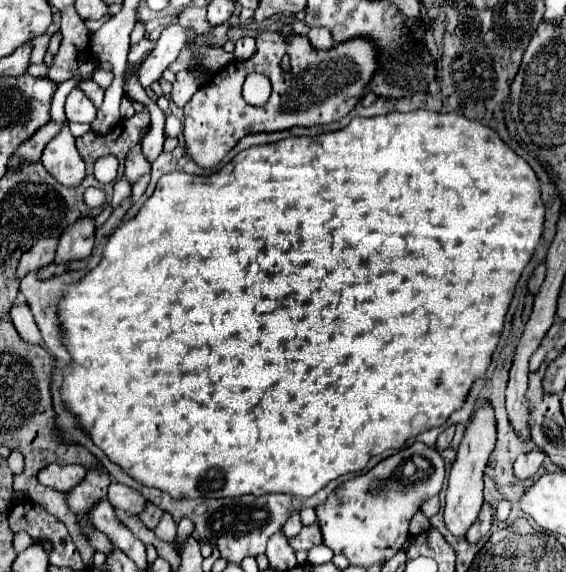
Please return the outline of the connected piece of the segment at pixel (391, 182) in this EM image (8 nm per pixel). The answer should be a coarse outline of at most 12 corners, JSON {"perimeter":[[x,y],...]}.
{"perimeter":[[391,112],[165,174],[59,302],[173,498],[463,408],[533,168]]}

